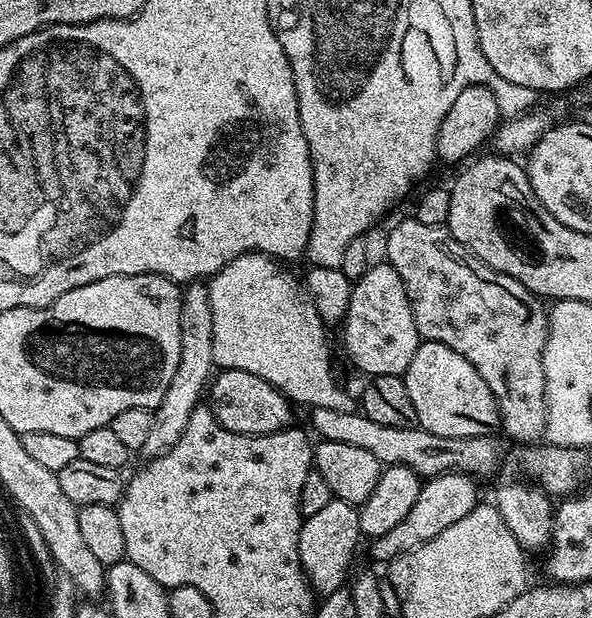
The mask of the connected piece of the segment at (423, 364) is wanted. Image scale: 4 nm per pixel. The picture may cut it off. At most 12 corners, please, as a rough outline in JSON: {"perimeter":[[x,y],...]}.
{"perimeter":[[420,342],[401,378],[416,424],[454,439],[500,430],[481,373]]}

